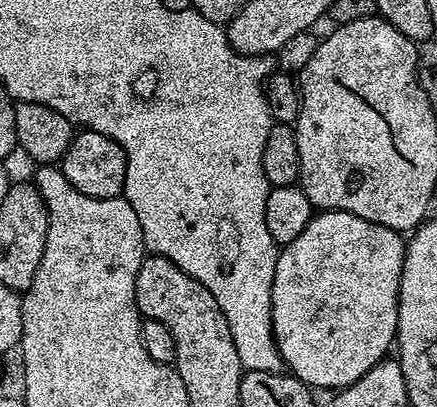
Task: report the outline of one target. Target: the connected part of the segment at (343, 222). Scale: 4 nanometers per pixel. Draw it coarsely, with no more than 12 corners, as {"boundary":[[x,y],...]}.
{"boundary":[[315,212],[281,246],[272,331],[311,390],[398,335],[406,241]]}

